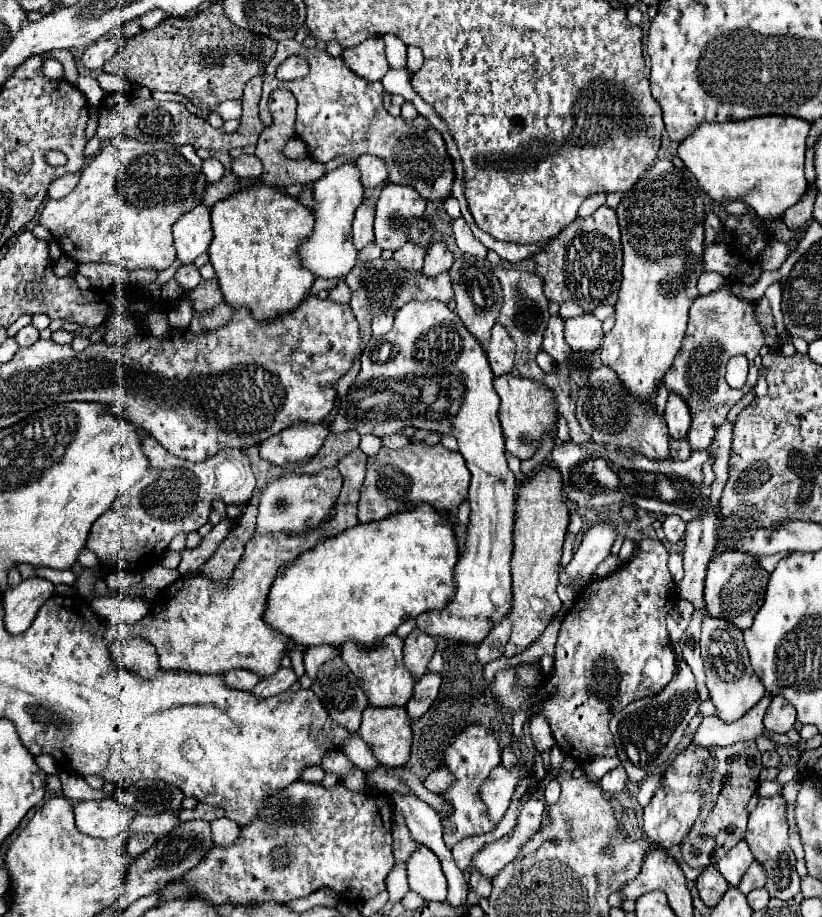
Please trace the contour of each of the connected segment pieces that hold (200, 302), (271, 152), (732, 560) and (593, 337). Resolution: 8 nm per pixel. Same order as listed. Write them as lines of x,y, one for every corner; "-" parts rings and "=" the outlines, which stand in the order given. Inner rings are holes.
212,279
212,281
202,281
198,285
196,291
190,291
188,293
192,303
194,303
194,311
202,311
202,309
212,309
212,305
218,305
222,301
222,293
218,289
218,281
=
285,89
278,90
271,95
268,108
272,116
270,131
262,131
256,145
255,155
262,161
262,181
270,187
288,187
294,183
314,183
324,175
324,165
318,163
312,156
301,161
290,161
282,155
282,147
288,143
288,139
294,135
297,102
291,92
=
724,551
708,565
706,589
704,589
708,615
716,619
724,619
734,627
738,627
740,631
746,631
764,603
768,577
770,575
758,565
758,561
752,555
746,555
742,551
=
584,315
584,317
576,317
576,319
566,319
564,337
566,337
566,343
574,351
594,353
602,345
602,337
604,337
602,321
598,321
592,315

